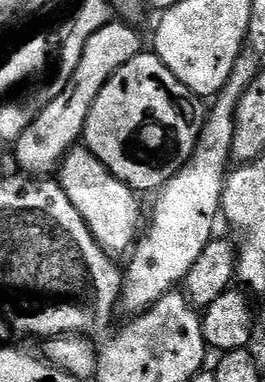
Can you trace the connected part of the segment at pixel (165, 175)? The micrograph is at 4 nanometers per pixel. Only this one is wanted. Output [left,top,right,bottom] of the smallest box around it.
[82,50,202,194]

